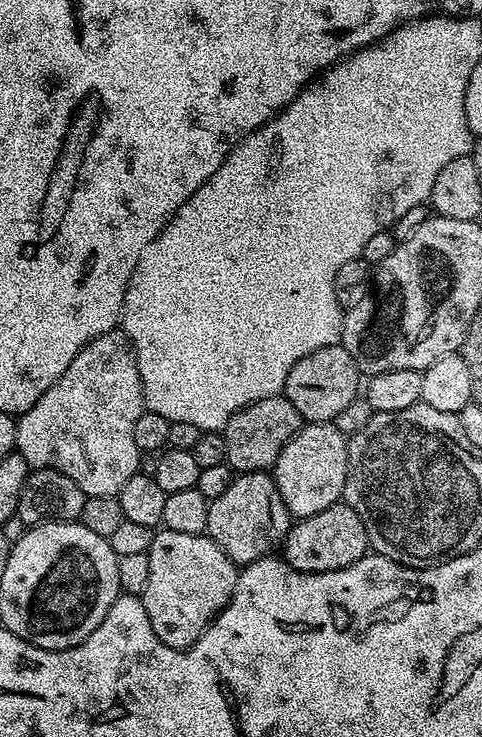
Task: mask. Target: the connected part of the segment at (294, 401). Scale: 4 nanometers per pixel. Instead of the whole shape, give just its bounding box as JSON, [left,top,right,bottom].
[283,343,362,424]

